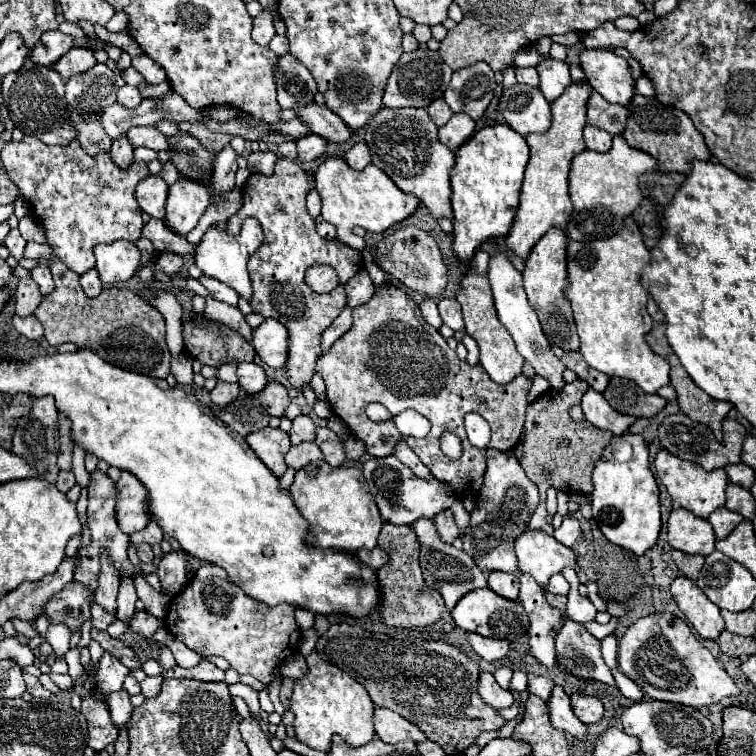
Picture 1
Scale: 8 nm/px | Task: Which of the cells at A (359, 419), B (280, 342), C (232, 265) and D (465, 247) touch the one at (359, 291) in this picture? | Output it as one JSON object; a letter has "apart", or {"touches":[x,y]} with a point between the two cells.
{"A":{"touches":[366,300]},"B":"apart","C":"apart","D":"apart"}

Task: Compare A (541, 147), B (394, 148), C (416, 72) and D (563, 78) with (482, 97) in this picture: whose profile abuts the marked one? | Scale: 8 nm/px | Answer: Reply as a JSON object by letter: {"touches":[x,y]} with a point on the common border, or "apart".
{"A":"apart","B":"apart","C":{"touches":[448,84]},"D":"apart"}

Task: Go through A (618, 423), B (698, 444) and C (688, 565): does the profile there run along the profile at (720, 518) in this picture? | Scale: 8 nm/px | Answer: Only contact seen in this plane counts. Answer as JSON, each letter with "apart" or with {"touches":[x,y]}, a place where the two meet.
{"A":"apart","B":"apart","C":"apart"}

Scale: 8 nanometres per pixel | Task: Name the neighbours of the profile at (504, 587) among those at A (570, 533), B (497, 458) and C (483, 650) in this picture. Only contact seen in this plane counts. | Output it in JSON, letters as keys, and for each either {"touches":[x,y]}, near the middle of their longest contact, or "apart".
{"A":"apart","B":{"touches":[501,570]},"C":"apart"}

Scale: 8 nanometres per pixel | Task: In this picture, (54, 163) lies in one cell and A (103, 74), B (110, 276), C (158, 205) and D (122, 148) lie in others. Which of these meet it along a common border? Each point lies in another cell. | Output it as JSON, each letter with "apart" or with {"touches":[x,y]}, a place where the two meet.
{"A":{"touches":[88,152]},"B":{"touches":[107,243]},"C":{"touches":[135,195]},"D":{"touches":[115,162]}}

